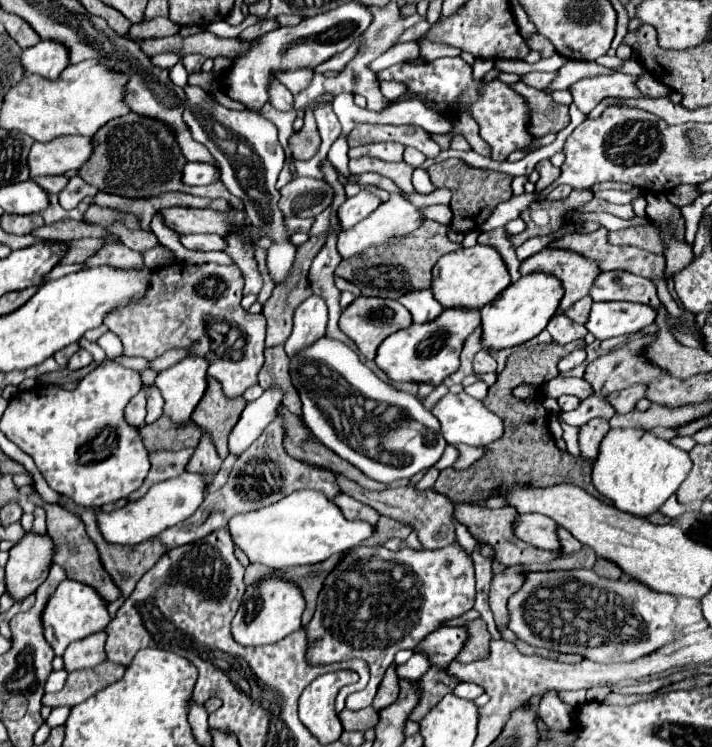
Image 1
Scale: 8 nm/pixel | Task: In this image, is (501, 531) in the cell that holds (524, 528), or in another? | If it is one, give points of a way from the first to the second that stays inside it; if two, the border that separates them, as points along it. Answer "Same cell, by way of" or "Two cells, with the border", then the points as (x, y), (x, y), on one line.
Two cells, with the border (518, 513), (518, 519), (515, 520), (513, 525), (515, 536), (518, 536), (519, 540), (531, 544), (532, 547), (556, 551)

